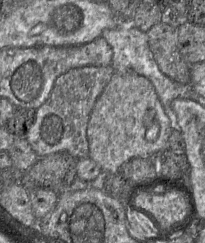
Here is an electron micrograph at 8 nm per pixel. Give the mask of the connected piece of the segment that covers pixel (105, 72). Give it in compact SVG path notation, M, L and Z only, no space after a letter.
M111 65L84 66L70 69L56 78L48 99L36 109L34 122L25 135L39 158L59 152L68 153L76 159L88 157L86 130L90 114L114 73Z

